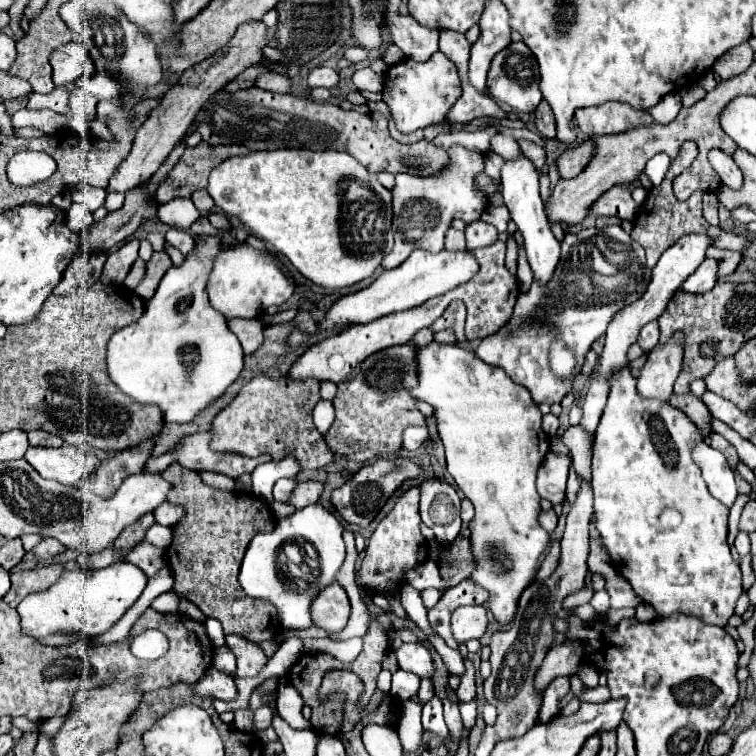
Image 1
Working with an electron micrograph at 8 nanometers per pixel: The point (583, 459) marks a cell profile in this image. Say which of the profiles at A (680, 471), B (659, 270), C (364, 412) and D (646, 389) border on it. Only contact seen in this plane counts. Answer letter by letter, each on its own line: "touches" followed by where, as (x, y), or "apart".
A: touches (591, 458)
B: touches (585, 431)
C: apart
D: apart

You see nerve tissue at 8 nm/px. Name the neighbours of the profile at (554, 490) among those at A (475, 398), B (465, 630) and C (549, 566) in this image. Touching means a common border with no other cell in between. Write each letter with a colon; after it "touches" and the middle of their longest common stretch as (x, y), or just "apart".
A: touches (536, 475)
B: apart
C: apart

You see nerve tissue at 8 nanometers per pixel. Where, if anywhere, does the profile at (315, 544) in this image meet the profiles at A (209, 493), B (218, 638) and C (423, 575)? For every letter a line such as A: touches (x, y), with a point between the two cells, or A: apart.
A: touches (243, 589)
B: apart
C: apart

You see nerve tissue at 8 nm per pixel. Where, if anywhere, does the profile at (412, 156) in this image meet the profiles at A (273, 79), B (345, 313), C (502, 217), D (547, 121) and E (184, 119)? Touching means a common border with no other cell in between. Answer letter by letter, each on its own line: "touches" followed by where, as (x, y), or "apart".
A: touches (271, 91)
B: apart
C: apart
D: apart
E: touches (204, 103)

